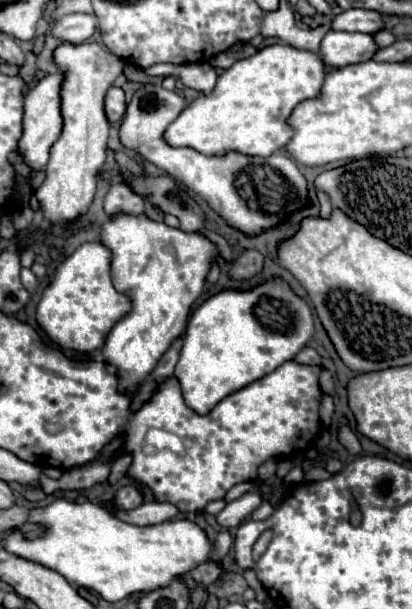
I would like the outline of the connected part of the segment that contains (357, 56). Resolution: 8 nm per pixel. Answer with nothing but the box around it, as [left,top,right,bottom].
[321,31,379,67]

